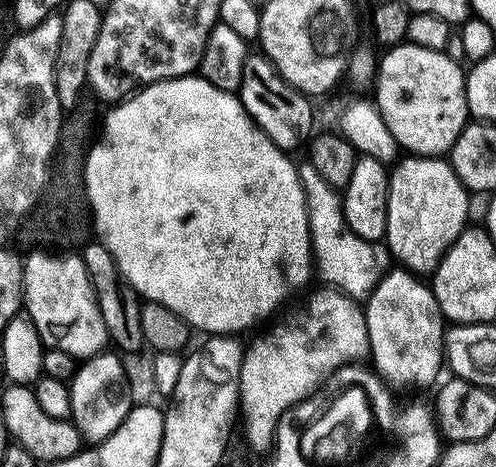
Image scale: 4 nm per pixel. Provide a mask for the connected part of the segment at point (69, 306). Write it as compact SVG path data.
M37 249L34 255L25 255L25 290L23 292L23 307L29 320L35 325L42 344L46 348L53 348L84 361L91 355L104 352L109 339L109 330L105 328L105 322L101 316L101 310L93 296L93 287L89 284L85 262L80 254L52 255L52 250Z

